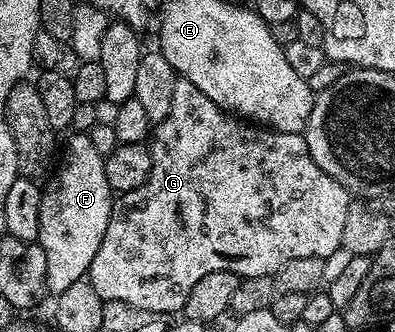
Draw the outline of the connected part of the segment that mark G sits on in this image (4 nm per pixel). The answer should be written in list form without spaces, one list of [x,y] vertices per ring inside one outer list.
[[[177,78],[174,85],[174,105],[170,105],[170,113],[160,123],[155,124],[150,135],[152,148],[152,168],[150,177],[138,189],[125,191],[113,202],[110,221],[106,225],[106,237],[102,237],[102,245],[98,245],[98,253],[90,265],[87,280],[94,285],[94,293],[105,301],[122,301],[126,305],[138,305],[138,309],[150,309],[158,313],[180,313],[186,305],[186,297],[190,297],[190,289],[206,273],[229,271],[239,275],[241,279],[275,275],[286,261],[294,257],[330,257],[341,245],[342,229],[346,225],[346,213],[350,202],[350,192],[330,173],[318,169],[314,157],[310,157],[303,134],[295,131],[274,131],[271,127],[257,125],[247,119],[239,118],[230,111],[224,111],[198,85],[190,85],[188,79]]]

